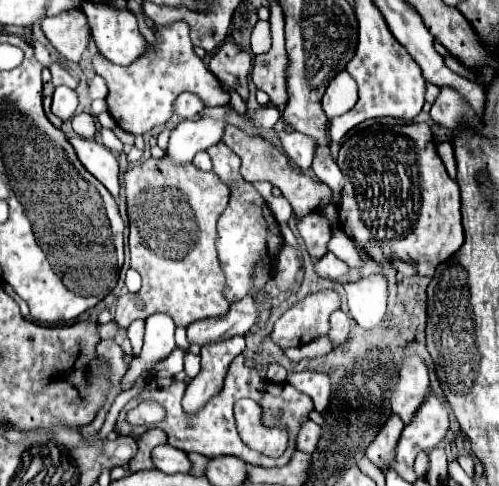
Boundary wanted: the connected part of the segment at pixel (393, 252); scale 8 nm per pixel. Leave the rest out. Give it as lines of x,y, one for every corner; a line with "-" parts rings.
427,123
373,125
367,129
357,129
343,141
337,163
345,177
339,203
339,223
343,231
377,263
385,265
393,259
401,259
411,263
417,275
431,277
435,267
447,261
463,245
459,185
447,175

